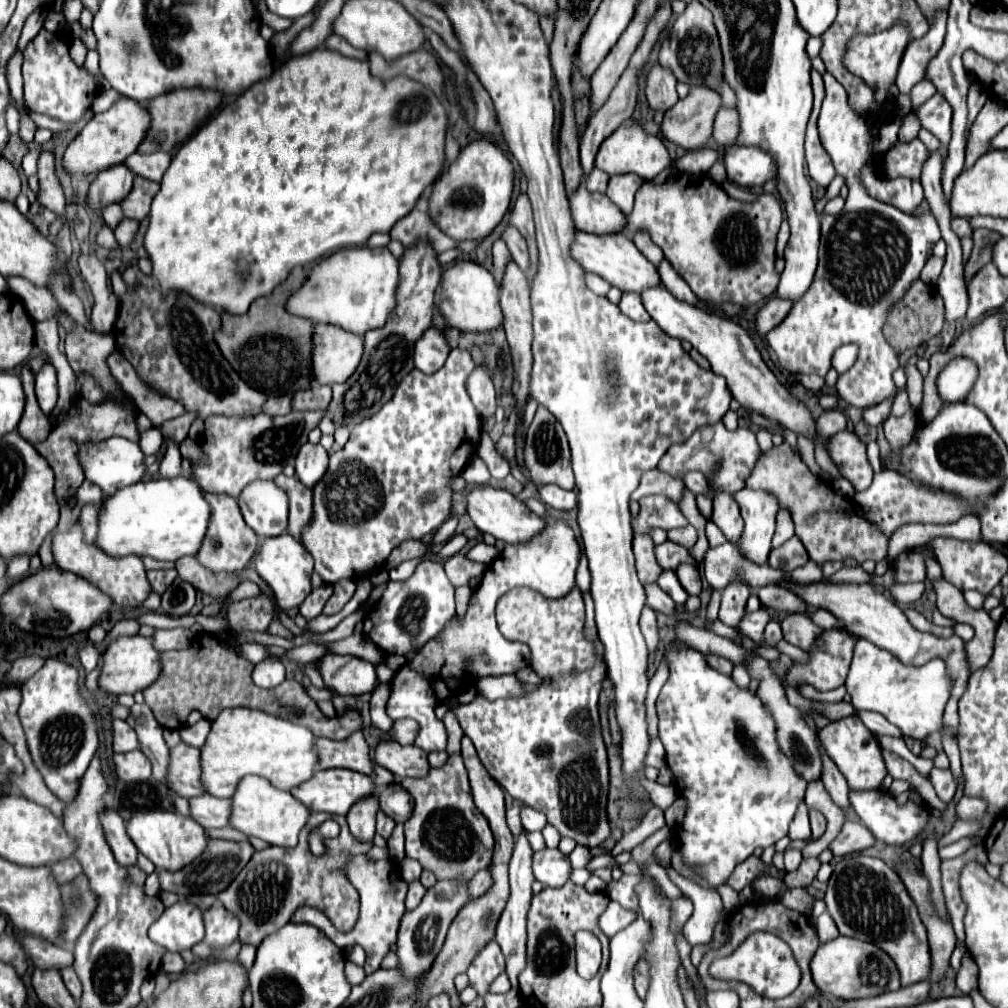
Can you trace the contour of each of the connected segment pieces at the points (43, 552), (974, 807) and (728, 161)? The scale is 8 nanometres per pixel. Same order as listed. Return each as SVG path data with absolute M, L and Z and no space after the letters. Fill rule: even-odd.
M51 534L45 538L41 550L39 550L39 558L43 562L45 568L51 568L53 566L53 554L51 554Z
M963 796L957 804L957 814L961 818L977 818L987 810L987 802L975 796Z
M729 146L723 162L727 178L745 188L763 186L777 176L775 158L755 146Z

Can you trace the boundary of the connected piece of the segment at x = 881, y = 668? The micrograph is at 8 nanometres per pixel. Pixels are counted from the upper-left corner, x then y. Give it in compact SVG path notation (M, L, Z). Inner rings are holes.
M855 636L855 656L845 688L851 696L851 704L857 710L879 712L905 736L919 740L939 730L951 690L951 680L947 678L945 666L939 660L931 660L921 668L903 666L891 652L863 640L861 636Z

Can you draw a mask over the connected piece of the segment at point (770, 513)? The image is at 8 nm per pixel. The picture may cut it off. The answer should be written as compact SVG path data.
M739 490L735 492L735 500L739 502L741 516L745 520L743 534L737 542L737 550L741 558L753 564L765 564L771 552L771 538L775 532L775 514L777 502L771 494L763 494L759 490Z

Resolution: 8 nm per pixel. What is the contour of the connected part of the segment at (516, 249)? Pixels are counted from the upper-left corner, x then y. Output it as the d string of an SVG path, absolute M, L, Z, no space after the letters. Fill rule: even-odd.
M507 226L507 230L501 234L501 238L507 244L511 258L519 264L519 268L523 268L527 272L527 244L525 244L523 236L519 234L519 230L515 230L515 226Z

